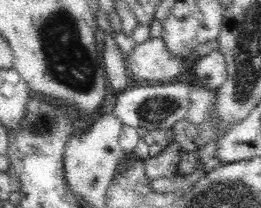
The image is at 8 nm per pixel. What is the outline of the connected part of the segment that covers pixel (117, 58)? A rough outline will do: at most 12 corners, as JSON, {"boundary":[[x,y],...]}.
{"boundary":[[105,34],[103,69],[109,86],[123,91],[132,82],[126,54]]}

